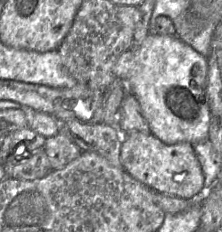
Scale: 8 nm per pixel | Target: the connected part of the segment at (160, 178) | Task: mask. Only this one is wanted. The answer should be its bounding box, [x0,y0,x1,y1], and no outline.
[120,131,204,199]

